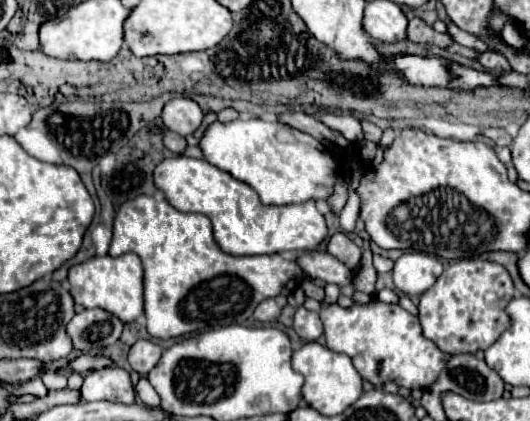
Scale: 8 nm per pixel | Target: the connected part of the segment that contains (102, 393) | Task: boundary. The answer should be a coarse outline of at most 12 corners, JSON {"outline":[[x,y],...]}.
{"outline":[[123,367],[91,371],[81,387],[85,401],[135,403]]}

